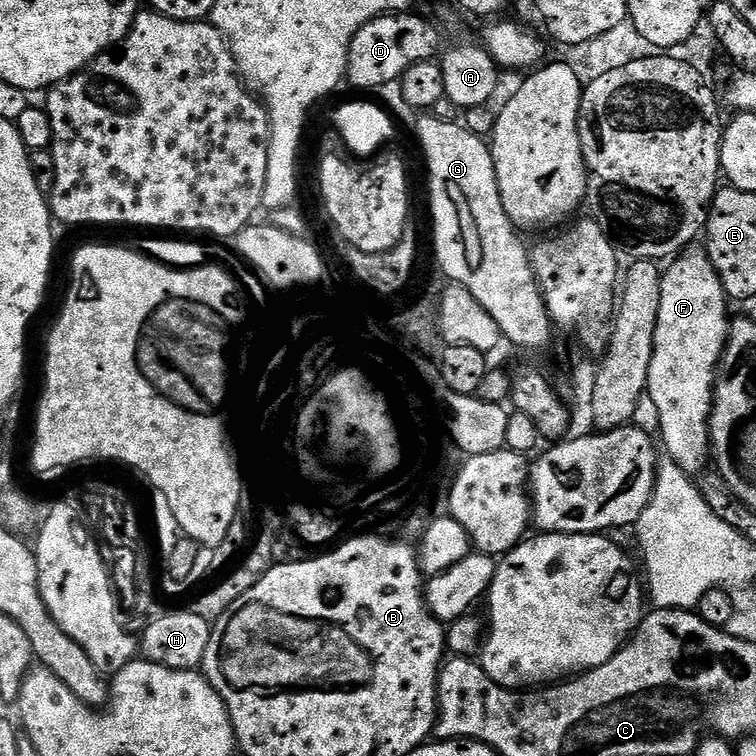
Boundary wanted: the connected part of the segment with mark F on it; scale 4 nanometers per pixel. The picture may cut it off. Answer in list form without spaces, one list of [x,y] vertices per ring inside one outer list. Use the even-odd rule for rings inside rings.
[[[700,248],[687,249],[681,253],[672,263],[669,269],[666,268],[661,275],[662,291],[661,305],[658,306],[658,324],[655,327],[654,334],[654,354],[651,356],[650,374],[648,375],[648,391],[646,395],[654,398],[654,406],[658,406],[658,414],[660,415],[660,431],[659,439],[664,439],[664,448],[668,451],[667,459],[689,474],[700,474],[705,471],[706,465],[710,460],[710,441],[708,438],[708,417],[712,414],[712,406],[714,403],[714,389],[718,379],[718,371],[720,361],[723,360],[724,348],[728,340],[728,330],[730,327],[730,315],[728,316],[728,307],[730,307],[727,296],[724,292],[724,287],[721,284],[721,279],[718,278],[717,271],[714,270],[713,264],[710,262],[707,251]]]

